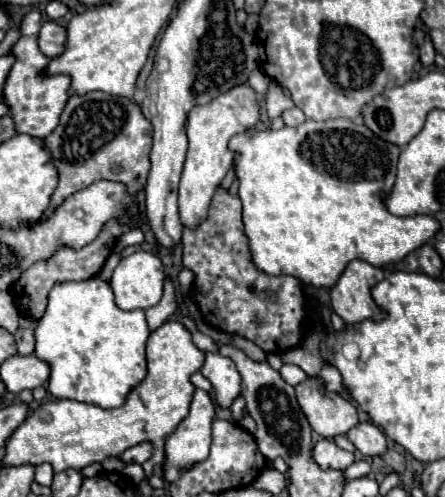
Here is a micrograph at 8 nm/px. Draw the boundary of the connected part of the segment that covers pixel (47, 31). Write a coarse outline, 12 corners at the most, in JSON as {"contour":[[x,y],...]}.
{"contour":[[44,22],[38,46],[44,56],[64,48],[64,28]]}

